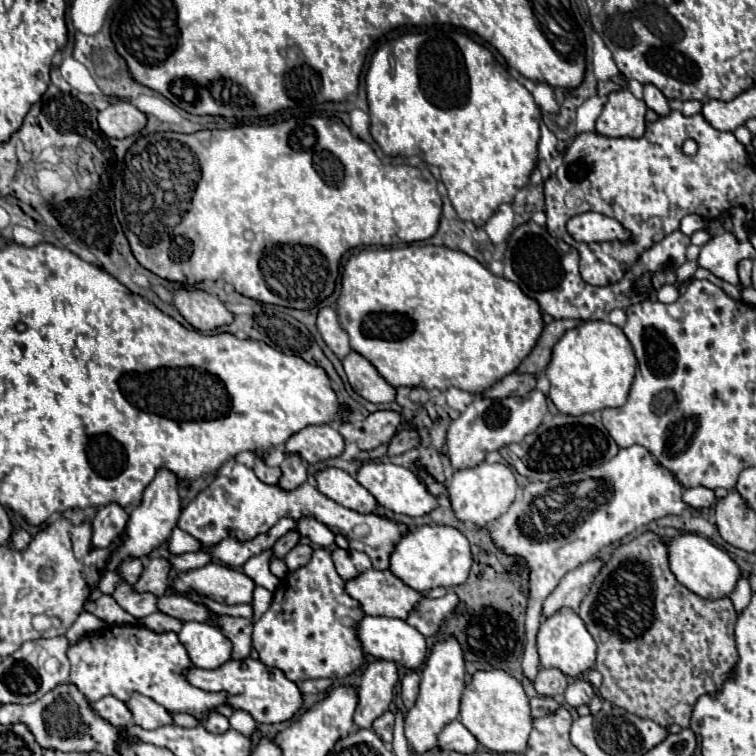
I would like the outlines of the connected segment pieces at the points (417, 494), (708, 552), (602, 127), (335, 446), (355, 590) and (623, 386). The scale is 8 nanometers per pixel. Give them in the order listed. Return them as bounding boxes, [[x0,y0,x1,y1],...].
[[356,462,438,518],[668,534,742,600],[596,90,646,138],[284,424,344,464],[346,570,422,620],[546,322,636,416]]

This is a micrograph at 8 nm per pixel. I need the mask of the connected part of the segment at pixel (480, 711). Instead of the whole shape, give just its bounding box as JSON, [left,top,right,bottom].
[460,670,532,754]

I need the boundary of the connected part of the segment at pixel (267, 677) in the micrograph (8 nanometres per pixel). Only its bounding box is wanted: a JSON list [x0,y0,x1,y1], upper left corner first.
[188,658,302,724]

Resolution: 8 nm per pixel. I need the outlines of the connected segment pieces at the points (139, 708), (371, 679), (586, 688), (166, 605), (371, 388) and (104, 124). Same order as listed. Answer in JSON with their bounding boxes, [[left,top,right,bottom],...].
[[126,696,172,730],[354,662,398,728],[564,680,594,708],[158,596,214,622],[342,352,396,404],[98,100,146,138]]

